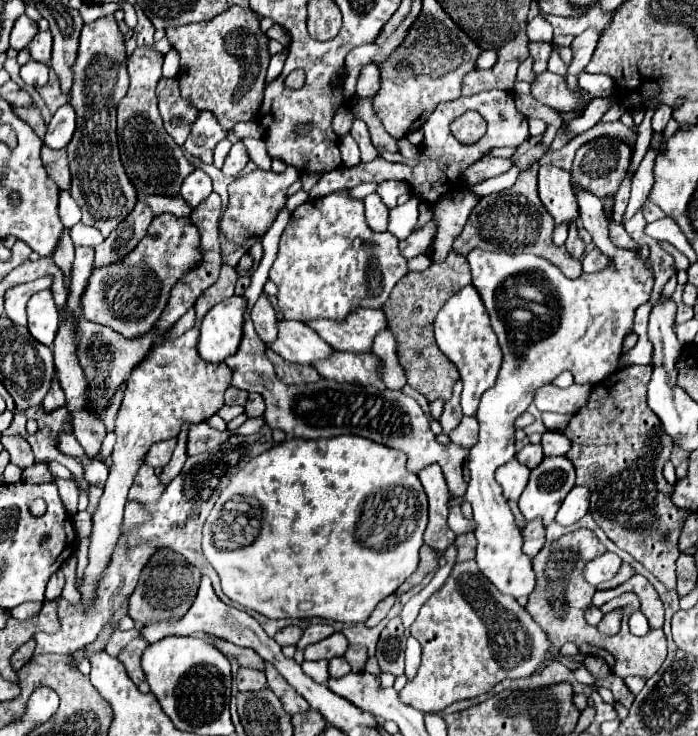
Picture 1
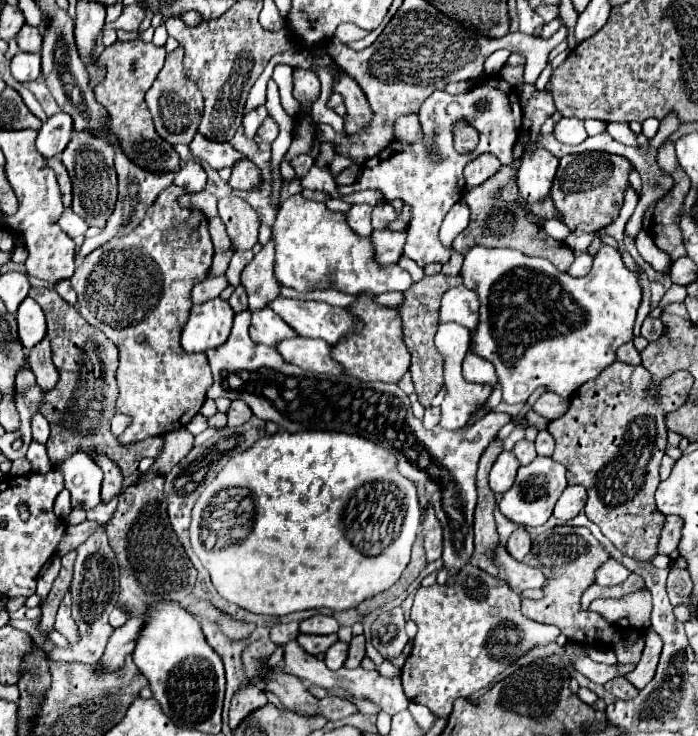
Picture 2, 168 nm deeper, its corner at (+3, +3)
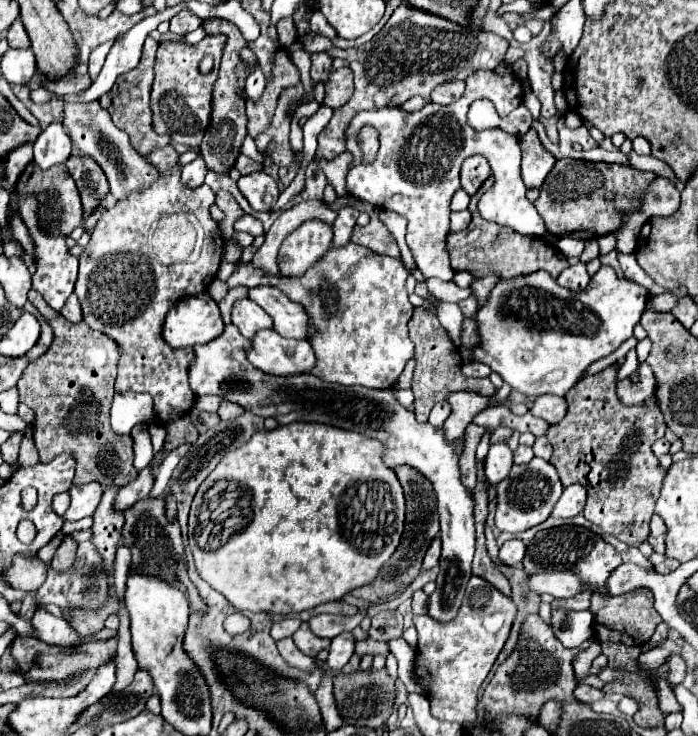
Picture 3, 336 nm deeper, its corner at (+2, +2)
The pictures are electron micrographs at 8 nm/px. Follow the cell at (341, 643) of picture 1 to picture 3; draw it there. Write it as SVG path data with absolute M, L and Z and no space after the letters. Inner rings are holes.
M303 623L303 625L297 629L297 633L293 633L293 641L297 643L297 649L303 651L303 653L309 655L309 657L315 657L321 649L327 649L329 643L331 643L329 639L321 639L321 637L313 635L313 631L309 629L307 623Z

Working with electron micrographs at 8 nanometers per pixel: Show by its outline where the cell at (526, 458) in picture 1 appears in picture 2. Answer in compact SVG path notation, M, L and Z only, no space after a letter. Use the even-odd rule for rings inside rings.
M520 440L520 442L516 442L516 446L514 446L514 454L516 454L516 458L520 460L520 464L530 464L538 454L536 454L536 450L534 450L534 442L530 442L530 440Z

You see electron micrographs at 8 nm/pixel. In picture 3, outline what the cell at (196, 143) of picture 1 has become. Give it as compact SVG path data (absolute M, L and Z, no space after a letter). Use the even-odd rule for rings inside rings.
M239 155L237 163L235 163L235 169L239 169L241 175L247 175L247 173L253 173L253 171L261 171L263 165L253 161L253 159L249 159L249 157L245 157L245 155Z

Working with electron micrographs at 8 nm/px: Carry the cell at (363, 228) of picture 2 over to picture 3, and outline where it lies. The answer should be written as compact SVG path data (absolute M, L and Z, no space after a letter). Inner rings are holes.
M345 205L337 211L337 219L331 225L333 227L333 247L343 247L349 243L357 217L359 217L359 211L349 205Z

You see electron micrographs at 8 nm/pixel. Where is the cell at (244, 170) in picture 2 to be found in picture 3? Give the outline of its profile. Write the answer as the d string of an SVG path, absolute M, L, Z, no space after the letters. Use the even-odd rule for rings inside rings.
M263 171L241 177L237 185L255 211L269 211L277 203L279 197L277 181Z

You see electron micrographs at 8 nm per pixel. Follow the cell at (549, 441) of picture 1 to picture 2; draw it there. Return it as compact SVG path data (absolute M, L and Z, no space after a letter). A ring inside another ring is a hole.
M546 430L538 432L536 452L538 452L540 456L552 456L552 452L554 452L554 438L552 438L552 434L548 434Z

